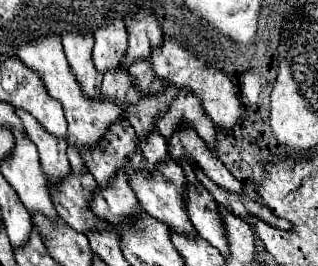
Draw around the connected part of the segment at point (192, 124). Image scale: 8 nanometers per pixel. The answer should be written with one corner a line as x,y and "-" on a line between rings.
188,90
178,92
170,110
166,112
164,118
158,120
156,126
166,140
170,140
180,128
194,128
196,134
206,142
208,150
216,148
216,128
212,126
210,118
204,114
200,100

